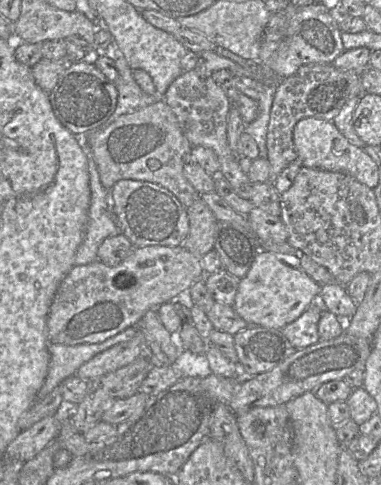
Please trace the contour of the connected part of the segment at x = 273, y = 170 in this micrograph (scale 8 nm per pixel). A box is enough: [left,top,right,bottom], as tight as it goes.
[266,63,364,183]

